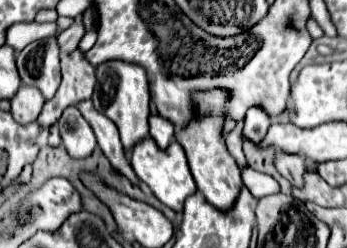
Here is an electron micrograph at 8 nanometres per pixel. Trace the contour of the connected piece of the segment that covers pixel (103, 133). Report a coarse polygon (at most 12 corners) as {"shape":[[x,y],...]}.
{"shape":[[77,103],[111,165],[139,185],[113,121]]}

